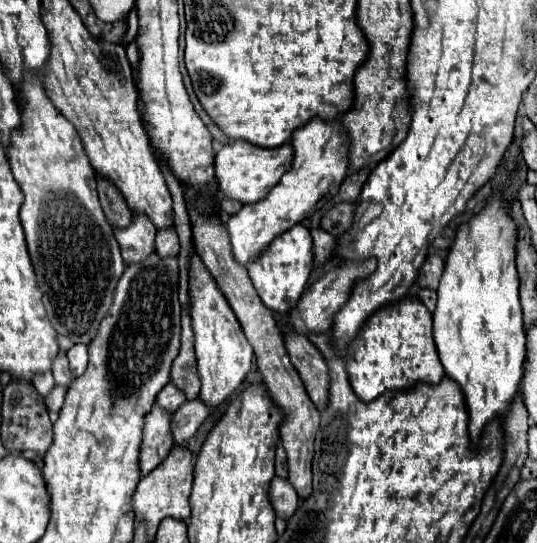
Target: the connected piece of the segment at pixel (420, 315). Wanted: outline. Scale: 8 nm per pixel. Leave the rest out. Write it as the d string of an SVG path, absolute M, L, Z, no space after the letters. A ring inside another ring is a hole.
M406 296L366 320L346 350L346 372L354 394L370 402L384 392L410 390L416 384L440 384L444 368L432 338L432 314L416 296Z

